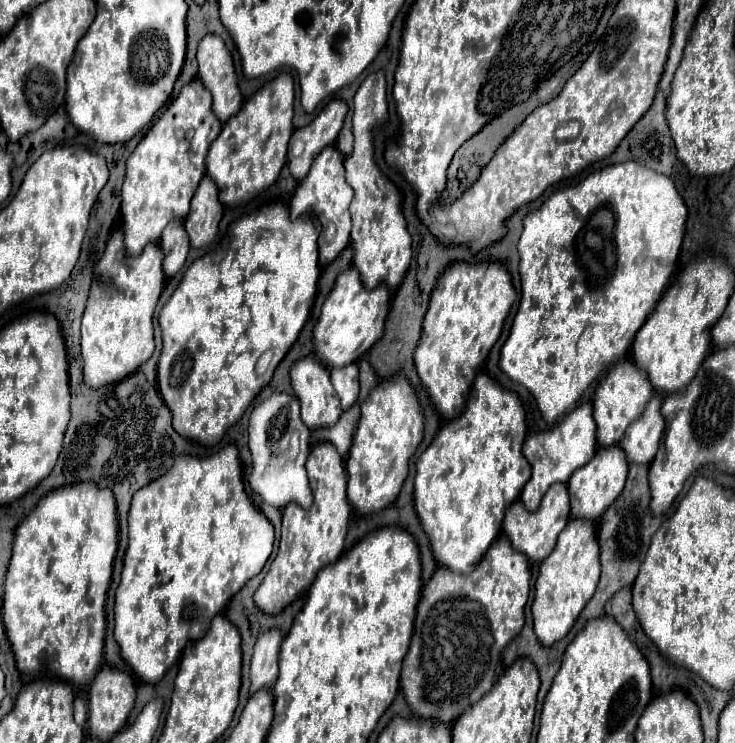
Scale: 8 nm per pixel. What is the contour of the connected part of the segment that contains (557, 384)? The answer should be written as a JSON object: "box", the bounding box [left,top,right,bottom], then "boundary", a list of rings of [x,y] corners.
{"box":[499,161,687,423],"boundary":[[[625,161],[625,163],[615,163],[609,165],[601,171],[591,173],[583,183],[579,183],[577,187],[569,187],[563,191],[553,193],[539,209],[531,211],[525,217],[525,229],[519,241],[519,273],[521,273],[521,303],[517,309],[517,315],[513,319],[513,327],[511,333],[507,337],[507,341],[501,347],[501,359],[499,359],[499,367],[517,383],[525,385],[543,419],[547,423],[555,423],[557,417],[567,415],[577,399],[583,395],[583,391],[609,367],[613,367],[619,359],[623,359],[629,351],[629,345],[635,337],[635,333],[639,331],[639,327],[645,323],[645,319],[649,317],[649,313],[655,309],[657,301],[661,299],[663,291],[667,289],[667,285],[671,283],[671,277],[675,273],[675,265],[677,265],[677,257],[679,257],[679,249],[685,237],[685,223],[687,223],[687,205],[681,199],[681,195],[677,193],[673,181],[669,177],[665,177],[663,173],[657,173],[645,165],[639,165],[635,161]]]}

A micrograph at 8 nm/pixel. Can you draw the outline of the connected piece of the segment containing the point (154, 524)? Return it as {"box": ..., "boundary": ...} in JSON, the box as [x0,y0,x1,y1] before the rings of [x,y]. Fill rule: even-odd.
{"box":[115,445,273,683],"boundary":[[[227,445],[219,449],[213,457],[191,457],[191,455],[181,455],[175,459],[173,467],[161,475],[159,479],[151,481],[147,487],[139,489],[133,499],[131,499],[131,509],[129,509],[129,547],[125,553],[125,563],[121,571],[121,583],[115,593],[115,641],[119,643],[121,657],[129,663],[129,667],[137,673],[137,677],[145,683],[157,683],[165,671],[181,657],[187,641],[197,641],[197,637],[203,637],[209,629],[209,621],[219,615],[229,599],[251,579],[255,577],[267,563],[271,549],[273,549],[273,525],[265,515],[261,515],[253,503],[249,501],[243,481],[241,481],[241,465],[239,465],[239,451],[235,445]]]}

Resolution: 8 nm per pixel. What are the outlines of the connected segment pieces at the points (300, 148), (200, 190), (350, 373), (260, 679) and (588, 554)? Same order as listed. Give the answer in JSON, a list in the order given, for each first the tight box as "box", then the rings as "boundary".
[{"box":[287,99,347,181],"boundary":[[[331,99],[307,127],[297,129],[291,135],[287,165],[289,165],[291,175],[297,181],[305,179],[305,173],[309,173],[309,165],[317,157],[317,153],[323,147],[333,145],[337,141],[337,135],[343,127],[345,113],[347,113],[345,101]]]},{"box":[185,175,223,249],"boundary":[[[205,175],[191,199],[191,211],[185,219],[185,231],[193,249],[209,245],[219,229],[223,205],[217,199],[215,183]]]},{"box":[331,363,359,409],"boundary":[[[357,363],[345,365],[341,369],[331,369],[331,383],[341,397],[343,409],[349,409],[359,395],[359,369]]]},{"box":[249,631,283,693],"boundary":[[[267,631],[263,633],[253,649],[253,657],[251,657],[251,665],[249,665],[249,677],[251,677],[251,693],[267,687],[271,689],[273,683],[277,681],[277,673],[279,673],[279,665],[277,665],[277,657],[279,657],[279,647],[281,647],[283,635],[279,631]]]},{"box":[533,519,599,645],"boundary":[[[571,519],[561,531],[557,547],[541,563],[539,575],[535,581],[535,599],[533,599],[533,621],[535,635],[541,645],[553,645],[563,639],[567,631],[577,621],[579,613],[593,597],[599,581],[599,545],[595,537],[595,527],[591,521]]]}]

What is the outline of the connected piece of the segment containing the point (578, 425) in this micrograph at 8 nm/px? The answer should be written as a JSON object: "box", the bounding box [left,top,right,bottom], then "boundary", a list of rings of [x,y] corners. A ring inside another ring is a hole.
{"box":[521,403,597,511],"boundary":[[[583,403],[577,409],[573,409],[563,419],[563,423],[559,427],[555,427],[553,431],[535,433],[535,435],[527,437],[527,441],[523,445],[523,453],[525,453],[527,461],[531,463],[531,467],[533,467],[533,475],[521,491],[521,501],[523,501],[525,509],[537,511],[545,491],[553,483],[567,483],[569,477],[573,475],[573,471],[583,467],[595,455],[595,451],[597,451],[595,429],[597,429],[597,425],[593,421],[593,407],[591,407],[591,403]]]}

